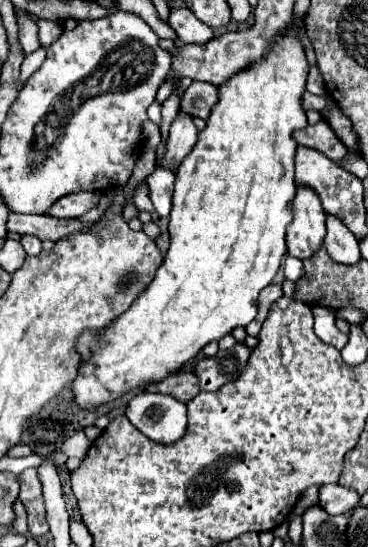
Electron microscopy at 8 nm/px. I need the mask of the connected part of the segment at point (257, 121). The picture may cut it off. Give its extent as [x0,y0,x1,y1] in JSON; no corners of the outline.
[74,19,308,407]

